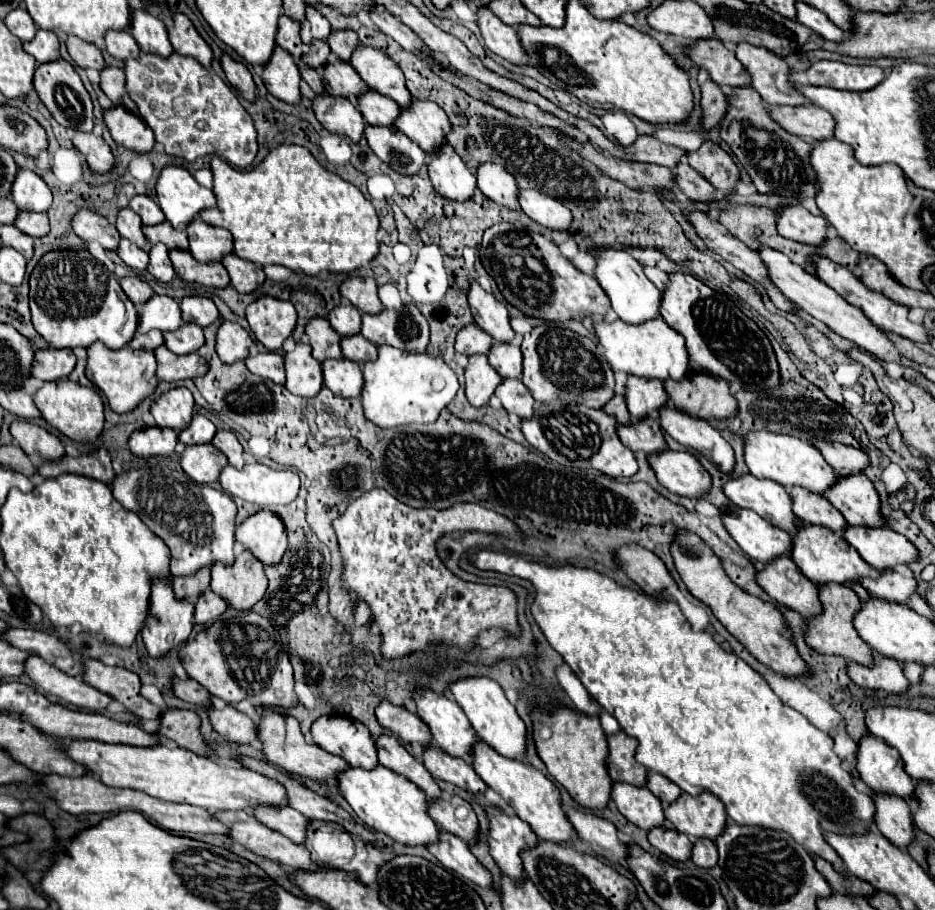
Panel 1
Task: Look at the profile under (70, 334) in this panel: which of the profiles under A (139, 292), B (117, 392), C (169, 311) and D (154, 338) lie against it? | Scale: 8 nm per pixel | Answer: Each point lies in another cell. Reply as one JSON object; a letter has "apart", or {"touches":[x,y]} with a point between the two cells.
{"A":{"touches":[126,295]},"B":{"touches":[107,346]},"C":{"touches":[138,319]},"D":{"touches":[132,338]}}

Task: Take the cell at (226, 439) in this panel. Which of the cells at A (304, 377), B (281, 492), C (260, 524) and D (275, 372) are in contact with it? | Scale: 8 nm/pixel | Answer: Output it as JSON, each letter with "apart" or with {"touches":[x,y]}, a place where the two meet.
{"A":"apart","B":{"touches":[236,467]},"C":"apart","D":"apart"}

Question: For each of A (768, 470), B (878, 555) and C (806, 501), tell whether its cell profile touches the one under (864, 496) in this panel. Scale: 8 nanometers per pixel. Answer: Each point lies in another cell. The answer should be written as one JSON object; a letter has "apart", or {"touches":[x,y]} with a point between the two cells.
{"A":{"touches":[833,485]},"B":{"touches":[867,526]},"C":{"touches":[837,509]}}

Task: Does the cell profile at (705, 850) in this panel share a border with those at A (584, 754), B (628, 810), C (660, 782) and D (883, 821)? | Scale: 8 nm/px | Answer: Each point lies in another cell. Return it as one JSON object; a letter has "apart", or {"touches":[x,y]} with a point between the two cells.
{"A":"apart","B":"apart","C":"apart","D":"apart"}

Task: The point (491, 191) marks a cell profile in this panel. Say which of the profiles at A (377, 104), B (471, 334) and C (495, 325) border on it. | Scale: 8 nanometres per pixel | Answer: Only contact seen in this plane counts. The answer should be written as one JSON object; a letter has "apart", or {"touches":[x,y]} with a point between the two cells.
{"A":"apart","B":"apart","C":"apart"}

